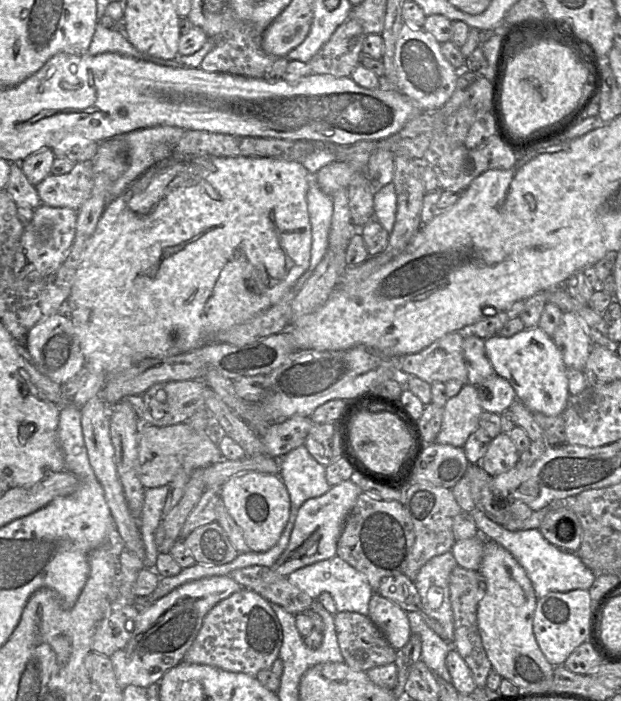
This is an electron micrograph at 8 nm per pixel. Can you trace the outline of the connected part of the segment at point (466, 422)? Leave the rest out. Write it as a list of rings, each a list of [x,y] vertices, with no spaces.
[[[466,383],[456,396],[447,400],[435,442],[463,448],[469,436],[479,428],[483,411],[476,386]]]

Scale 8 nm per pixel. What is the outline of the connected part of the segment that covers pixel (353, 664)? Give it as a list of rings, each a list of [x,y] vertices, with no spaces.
[[[338,612],[334,622],[344,662],[352,669],[367,672],[395,662],[397,650],[368,616]]]

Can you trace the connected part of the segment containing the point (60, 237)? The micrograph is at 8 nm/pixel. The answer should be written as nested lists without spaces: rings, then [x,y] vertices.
[[[41,204],[24,227],[16,254],[15,272],[23,279],[46,276],[58,269],[69,251],[76,232],[77,211]]]

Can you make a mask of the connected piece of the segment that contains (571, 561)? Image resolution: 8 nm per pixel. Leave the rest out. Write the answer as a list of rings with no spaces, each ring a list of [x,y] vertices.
[[[480,510],[468,513],[474,520],[479,534],[485,540],[492,540],[509,551],[524,568],[534,591],[539,598],[550,592],[568,592],[572,590],[589,591],[594,583],[595,574],[581,561],[574,552],[564,551],[549,543],[539,529],[509,531],[503,526],[488,519]]]

